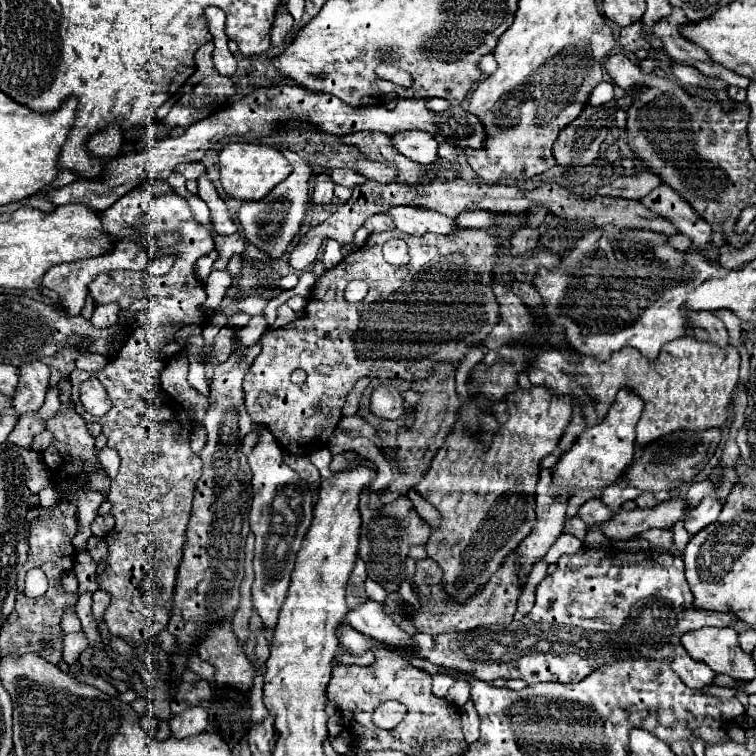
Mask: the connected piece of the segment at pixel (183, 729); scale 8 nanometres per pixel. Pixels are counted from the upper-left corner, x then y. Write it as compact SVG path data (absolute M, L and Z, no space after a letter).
M189 706L181 714L173 714L169 718L169 728L175 738L185 738L191 734L199 734L207 730L207 712L201 706Z

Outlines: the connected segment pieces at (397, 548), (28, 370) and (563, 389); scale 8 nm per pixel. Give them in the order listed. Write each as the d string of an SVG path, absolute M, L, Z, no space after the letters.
M361 492L361 542L359 542L359 556L367 566L367 576L385 586L387 592L397 592L399 584L405 578L405 560L407 552L415 544L427 542L431 536L431 526L417 514L413 502L407 496L399 496L395 502L385 504L381 508L369 506L369 496Z
M29 362L21 368L21 378L13 394L17 414L39 410L49 388L49 366L43 362Z
M683 336L663 346L657 360L651 360L635 348L621 348L601 362L593 356L585 356L581 364L569 364L559 350L547 346L535 346L535 356L527 366L531 384L545 384L555 394L579 396L585 406L587 426L599 424L607 414L611 402L619 388L635 390L643 402L643 414L637 426L637 442L653 442L679 428L717 428L727 420L727 406L731 402L731 392L739 382L741 356L735 346L717 348L713 342L697 340L695 336Z

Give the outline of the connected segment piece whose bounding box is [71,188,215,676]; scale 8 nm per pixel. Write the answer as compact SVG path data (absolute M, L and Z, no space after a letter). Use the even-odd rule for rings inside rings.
M135 188L115 206L101 212L100 219L105 231L117 239L127 238L131 234L129 228L139 228L147 240L154 240L161 232L169 230L177 230L183 240L168 248L178 254L179 260L165 276L111 270L99 274L89 284L89 292L97 304L117 302L121 310L131 310L137 302L147 300L145 310L137 312L137 322L131 326L133 332L123 350L109 360L103 372L97 374L111 400L111 410L105 416L97 418L87 414L79 400L79 386L93 374L71 372L71 398L75 412L85 422L99 422L103 426L103 434L107 436L107 446L115 448L121 456L119 474L111 480L111 490L107 496L107 500L113 504L111 514L115 516L115 530L107 536L111 552L107 556L109 572L97 576L99 588L111 594L111 606L107 608L105 624L111 634L133 642L137 658L143 660L147 654L153 654L163 674L171 676L173 670L169 654L159 648L155 638L161 630L167 628L171 618L171 608L167 604L173 598L175 574L183 556L185 530L191 516L195 484L201 478L201 458L189 448L191 422L185 420L183 408L173 404L173 400L161 390L159 370L167 358L183 348L177 342L185 341L190 334L198 334L199 326L205 324L201 304L207 300L207 294L205 286L195 278L194 265L198 258L211 252L215 246L209 230L205 230L193 218L187 202L177 194L155 196L143 188ZM149 572L155 574L155 580L159 582L159 608L149 608L143 602L141 584Z

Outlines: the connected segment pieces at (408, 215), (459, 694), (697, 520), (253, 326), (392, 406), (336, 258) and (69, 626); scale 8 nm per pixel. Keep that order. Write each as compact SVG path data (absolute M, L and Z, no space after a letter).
M391 206L387 212L381 212L381 214L389 216L397 230L413 236L421 236L425 232L451 234L457 230L451 218L443 216L437 210L427 210L419 206Z
M463 678L457 680L455 686L447 692L447 698L449 698L451 702L455 702L457 706L463 706L463 704L467 702L467 698L469 698L469 684L467 684Z
M705 496L705 498L701 500L701 504L699 504L697 508L693 508L693 512L689 514L689 520L685 522L687 532L689 532L689 534L695 534L695 532L699 532L701 528L705 528L707 524L713 524L713 522L717 520L721 508L723 508L723 502L721 502L719 498L715 498L715 496Z
M253 316L251 322L245 328L241 328L241 332L239 332L241 344L243 346L253 346L261 338L261 334L263 334L265 328L269 328L269 324L265 322L265 318L263 316Z
M379 386L371 394L371 412L381 418L397 420L405 414L403 396L393 386Z
M327 240L327 244L325 244L325 252L323 252L323 258L321 258L321 262L323 262L323 268L325 270L329 270L329 268L333 268L343 260L343 255L341 253L341 244L339 244L336 240Z
M67 610L67 612L63 614L63 624L61 624L61 628L63 628L65 634L69 634L69 632L79 632L79 630L81 630L81 622L79 622L77 614L73 614L71 610Z

